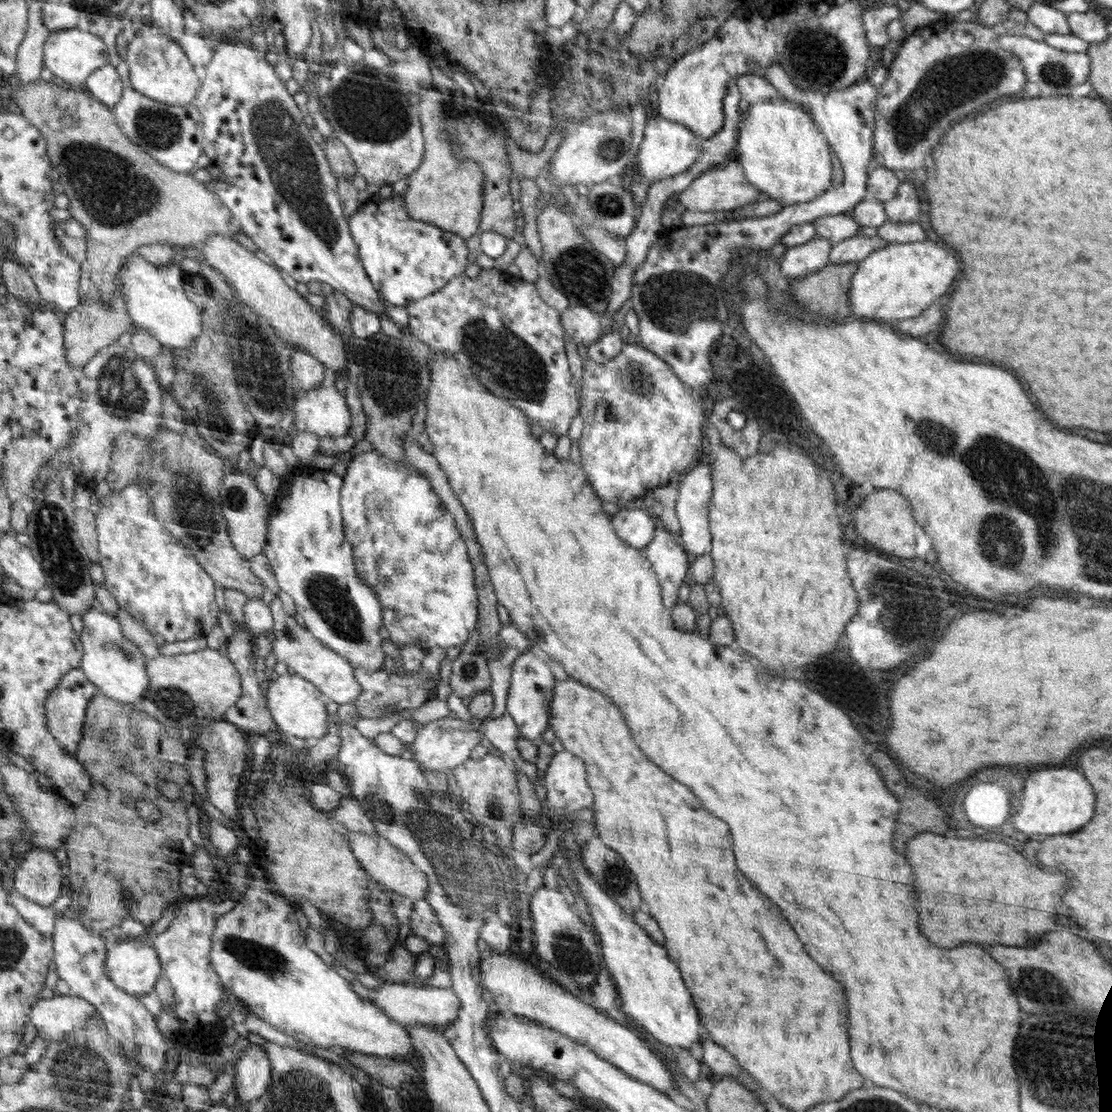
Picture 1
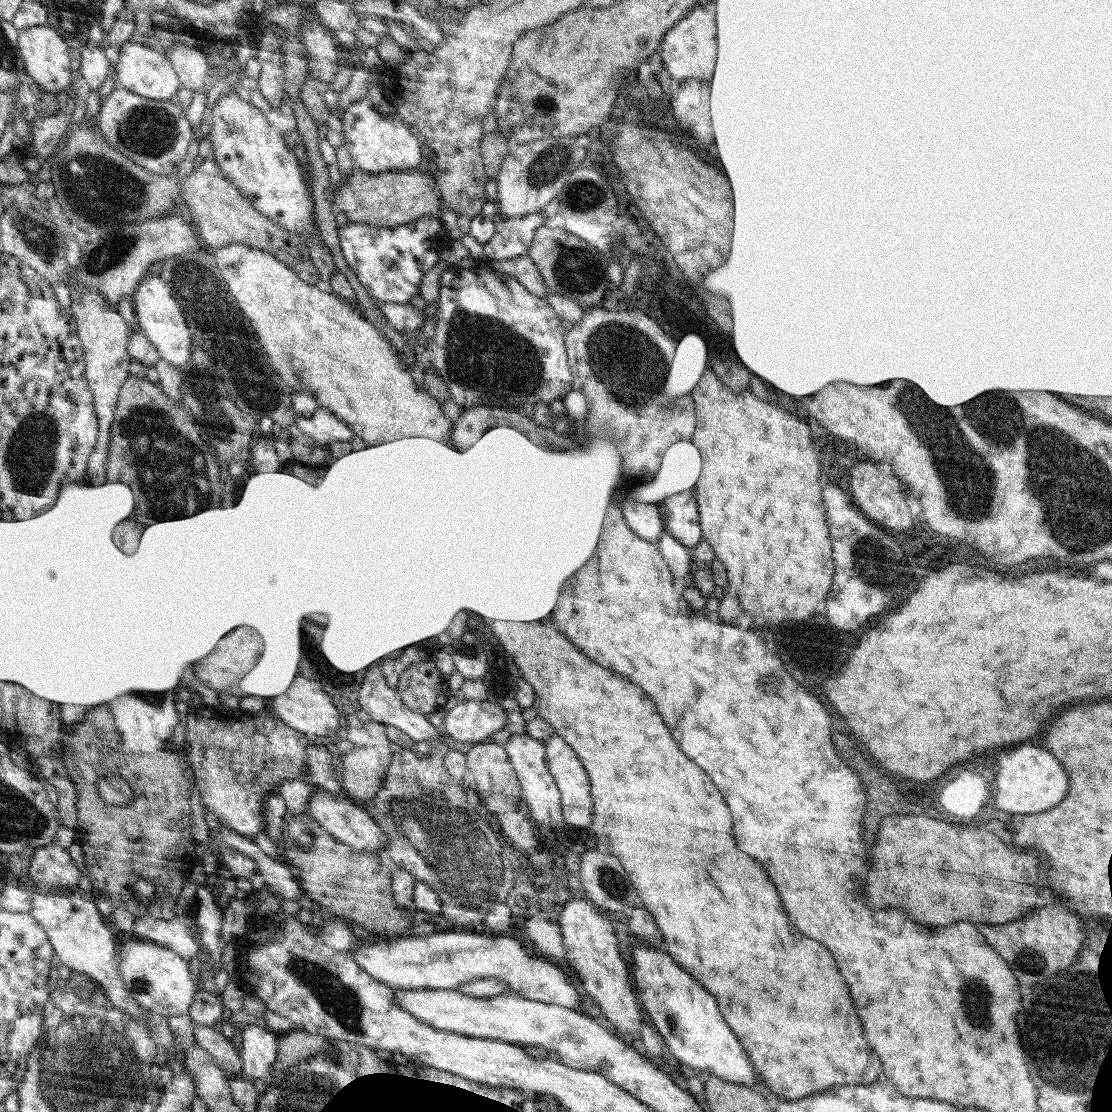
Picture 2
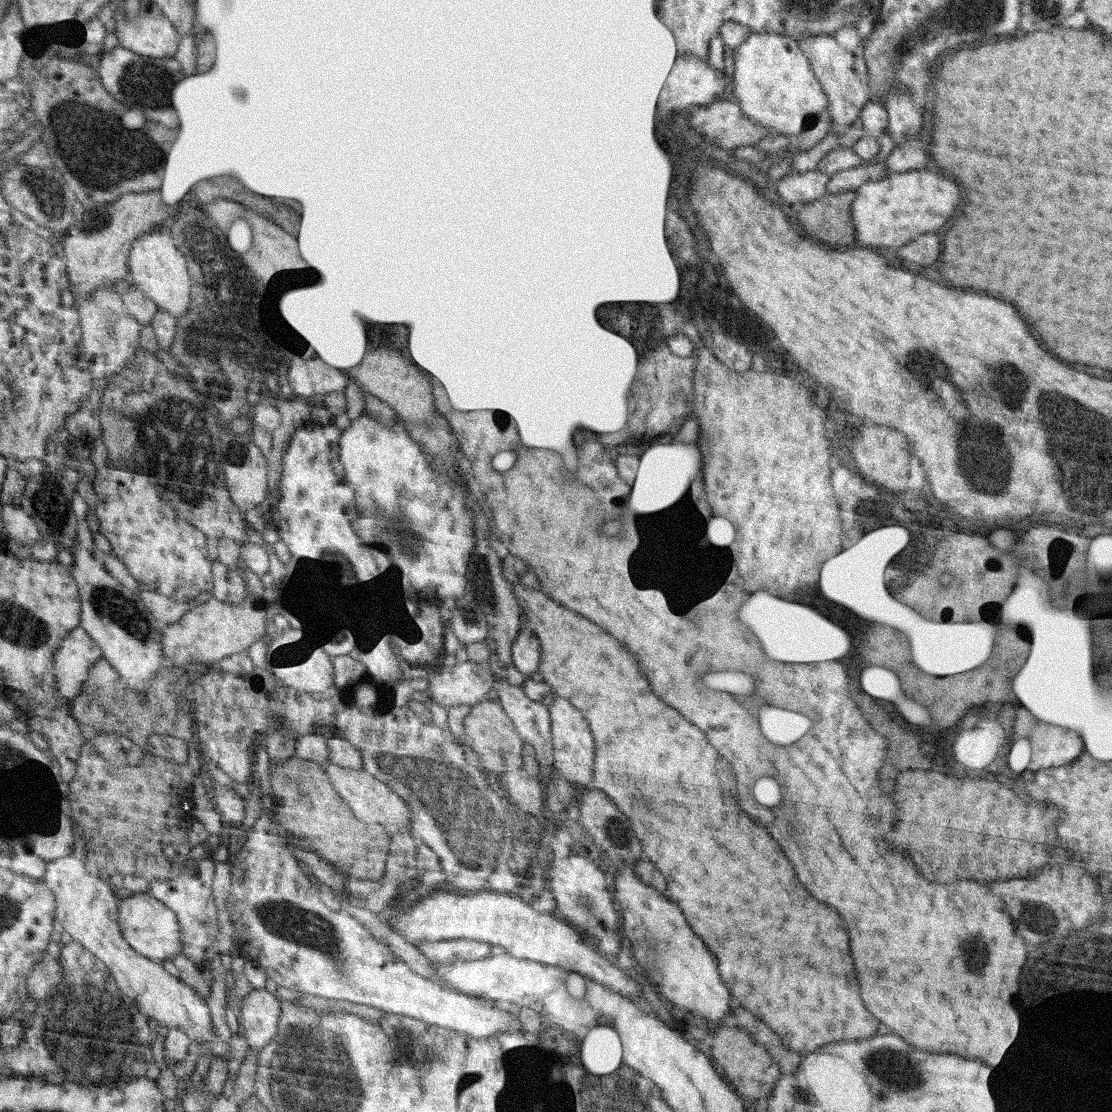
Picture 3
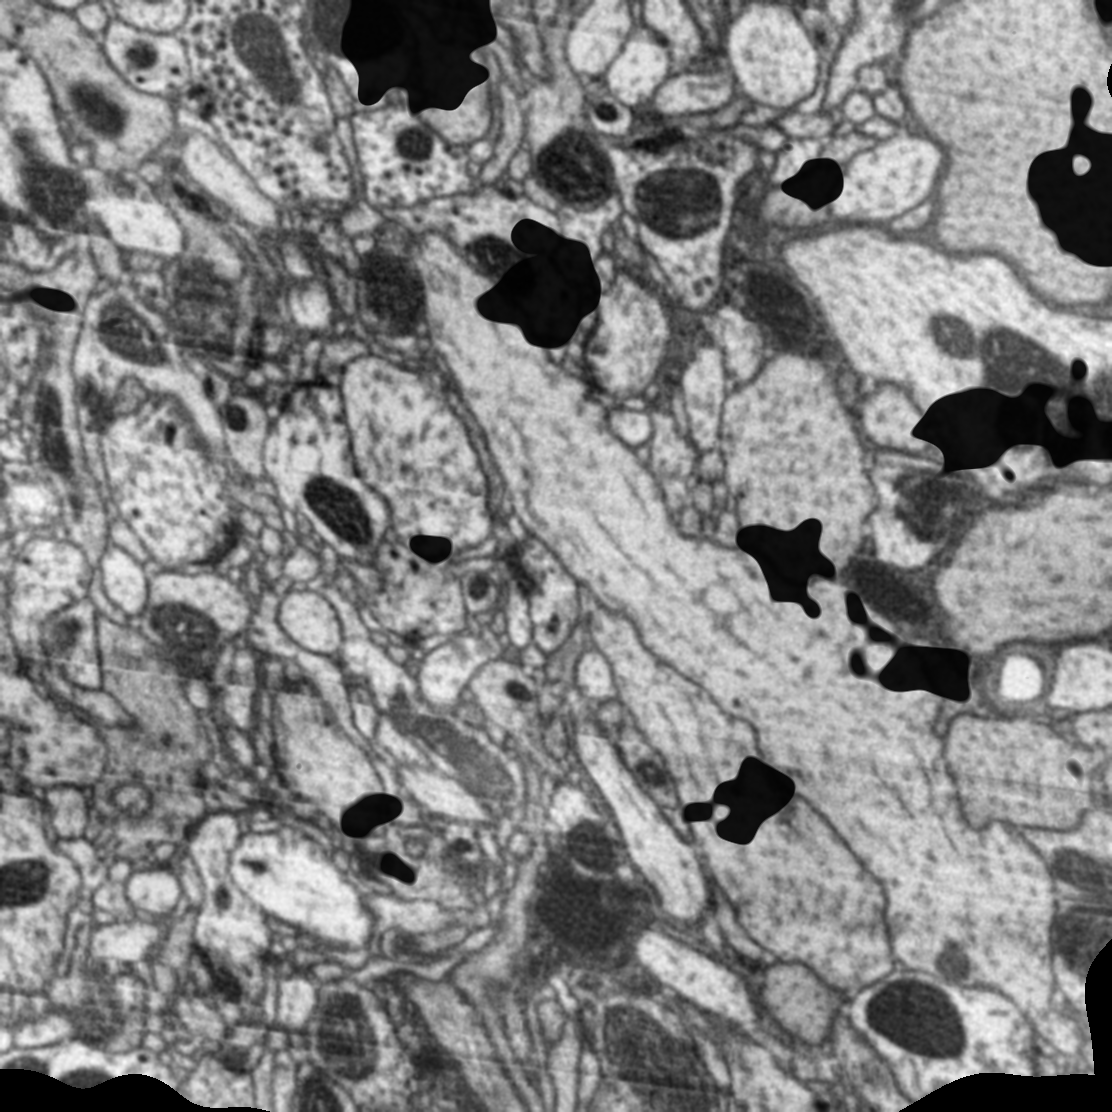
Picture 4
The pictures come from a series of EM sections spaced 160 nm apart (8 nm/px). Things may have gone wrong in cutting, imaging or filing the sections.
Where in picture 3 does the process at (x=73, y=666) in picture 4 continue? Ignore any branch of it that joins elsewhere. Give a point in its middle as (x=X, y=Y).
(x=73, y=665)

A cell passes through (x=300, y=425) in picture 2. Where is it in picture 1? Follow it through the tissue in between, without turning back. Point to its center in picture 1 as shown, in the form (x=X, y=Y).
(x=323, y=411)

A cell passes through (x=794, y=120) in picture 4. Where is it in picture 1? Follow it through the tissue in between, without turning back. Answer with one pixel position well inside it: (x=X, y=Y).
(x=837, y=228)

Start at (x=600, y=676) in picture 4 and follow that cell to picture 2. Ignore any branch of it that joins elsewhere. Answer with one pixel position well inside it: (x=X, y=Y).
(x=576, y=802)

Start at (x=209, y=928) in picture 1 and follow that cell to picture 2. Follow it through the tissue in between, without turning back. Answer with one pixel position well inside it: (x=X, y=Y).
(x=178, y=936)

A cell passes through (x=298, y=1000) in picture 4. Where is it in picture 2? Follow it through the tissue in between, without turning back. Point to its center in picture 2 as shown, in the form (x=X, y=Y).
(x=259, y=1047)

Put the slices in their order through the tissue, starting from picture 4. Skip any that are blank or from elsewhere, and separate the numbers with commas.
4, 1, 3, 2

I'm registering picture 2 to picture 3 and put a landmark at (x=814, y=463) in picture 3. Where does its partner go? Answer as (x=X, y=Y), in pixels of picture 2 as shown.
(x=813, y=505)

